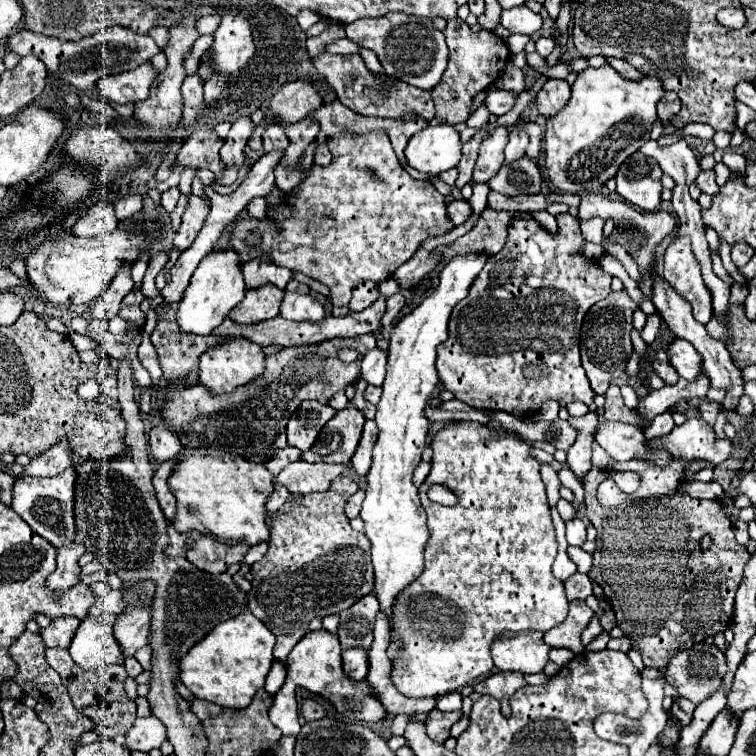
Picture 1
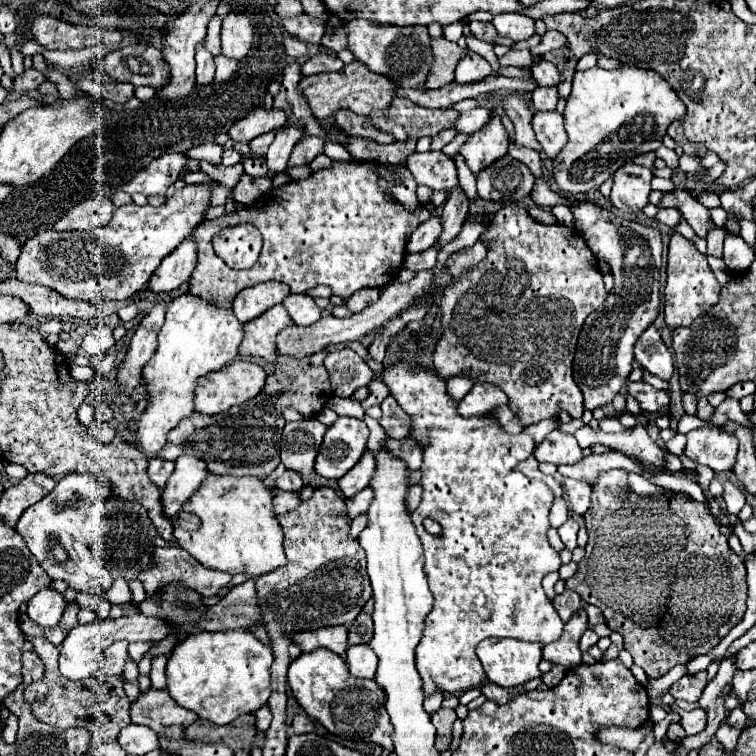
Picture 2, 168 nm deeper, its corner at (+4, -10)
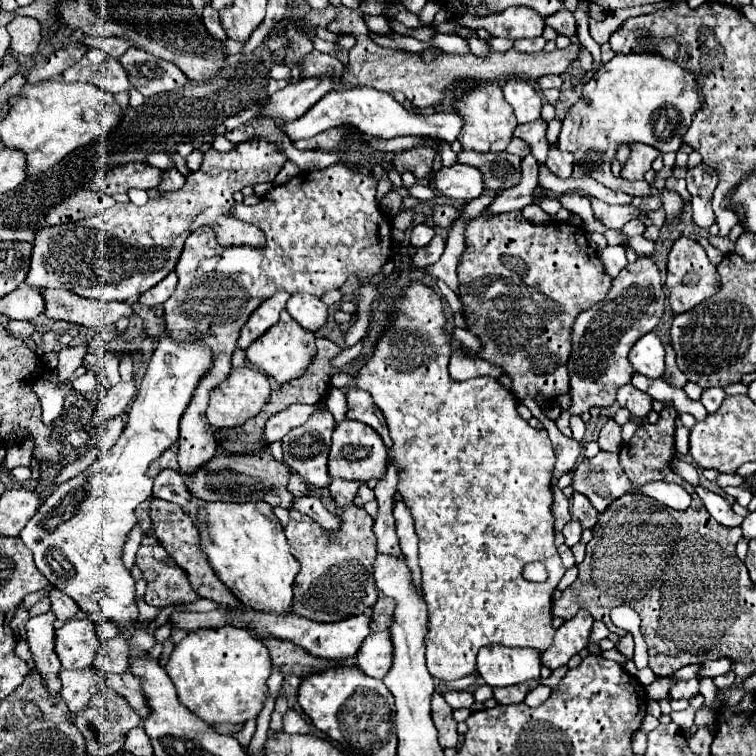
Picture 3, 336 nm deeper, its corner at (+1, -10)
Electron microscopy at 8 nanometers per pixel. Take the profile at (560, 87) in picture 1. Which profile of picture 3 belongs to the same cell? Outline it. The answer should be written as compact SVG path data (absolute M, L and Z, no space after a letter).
M557 143L549 145L549 157L547 157L547 167L557 175L557 177L571 177L573 169L573 155L569 151L561 151Z

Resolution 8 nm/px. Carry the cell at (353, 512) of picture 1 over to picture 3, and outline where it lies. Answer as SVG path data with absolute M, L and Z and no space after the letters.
M365 483L359 487L359 491L357 491L357 497L355 497L355 505L357 507L363 507L367 501L373 501L375 499L375 495L373 495L373 489L369 489Z

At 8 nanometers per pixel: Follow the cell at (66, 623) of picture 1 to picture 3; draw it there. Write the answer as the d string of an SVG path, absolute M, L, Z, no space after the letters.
M53 589L51 595L49 595L49 599L51 599L51 611L55 613L55 617L59 619L61 625L67 623L67 621L71 621L79 613L77 603L73 599L69 599L69 595L65 595L59 589Z

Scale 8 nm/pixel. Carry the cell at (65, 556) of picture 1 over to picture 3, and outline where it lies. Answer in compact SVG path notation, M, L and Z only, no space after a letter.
M47 611L27 621L27 645L33 653L33 667L45 677L47 689L57 693L59 681L59 657L55 653L55 613Z

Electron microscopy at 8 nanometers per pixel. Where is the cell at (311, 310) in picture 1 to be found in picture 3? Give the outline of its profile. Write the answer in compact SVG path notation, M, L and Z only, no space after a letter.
M293 293L285 309L301 327L309 331L317 331L327 321L327 305L309 293Z

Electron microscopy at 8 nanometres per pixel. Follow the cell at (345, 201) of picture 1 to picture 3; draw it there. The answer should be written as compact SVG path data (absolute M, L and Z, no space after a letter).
M335 163L321 171L299 173L285 185L277 185L271 191L267 191L267 195L257 205L247 207L243 203L235 203L235 217L241 221L255 221L255 225L265 233L265 247L219 247L215 241L215 233L209 227L199 227L195 233L187 237L183 253L175 267L175 273L179 277L177 289L163 303L167 321L165 327L171 327L171 331L183 331L187 339L203 339L203 343L211 343L211 349L215 351L215 355L219 355L219 359L215 361L215 371L211 371L211 375L207 375L207 379L203 379L203 383L197 387L181 419L177 461L183 475L195 475L195 471L205 467L217 453L213 427L205 419L209 391L227 377L231 369L231 355L237 349L239 331L249 319L249 315L259 307L259 303L277 291L303 291L321 297L327 291L341 289L351 275L367 283L369 279L381 275L383 265L393 259L393 223L391 217L379 209L375 199L375 187L375 179L365 177L359 171L345 167L343 163Z

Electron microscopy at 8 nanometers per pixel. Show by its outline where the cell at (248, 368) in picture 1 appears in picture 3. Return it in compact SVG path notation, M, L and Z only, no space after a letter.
M233 367L231 373L227 375L227 379L221 385L217 385L209 395L207 421L215 429L243 425L247 419L255 417L263 409L269 393L271 393L271 385L269 385L269 379L265 373L261 373L253 367L239 367L239 369Z

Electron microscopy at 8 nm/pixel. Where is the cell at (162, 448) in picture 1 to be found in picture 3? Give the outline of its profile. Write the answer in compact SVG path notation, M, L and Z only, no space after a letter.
M163 469L157 477L155 477L155 483L153 483L153 495L159 497L159 499L167 499L167 501L173 501L177 505L185 505L191 497L189 489L185 487L183 483L183 477L179 475L179 471L173 471L173 469Z

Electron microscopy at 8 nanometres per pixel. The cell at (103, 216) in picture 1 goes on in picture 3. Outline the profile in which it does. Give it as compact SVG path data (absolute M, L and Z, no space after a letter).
M79 191L77 195L65 199L47 215L47 225L61 225L69 221L81 221L93 217L115 203L111 195L97 193L97 191Z

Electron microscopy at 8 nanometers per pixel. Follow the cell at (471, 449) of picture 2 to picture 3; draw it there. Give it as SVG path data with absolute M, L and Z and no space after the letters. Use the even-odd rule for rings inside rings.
M411 283L403 291L403 297L399 299L399 305L395 305L395 309L399 309L399 313L397 313L395 321L385 329L385 333L377 345L375 355L371 359L367 359L365 367L359 371L357 385L373 395L377 407L387 417L389 433L393 439L393 447L391 447L389 455L391 455L391 459L399 461L401 467L405 467L403 483L399 483L399 493L403 495L403 501L407 503L407 507L411 507L411 513L415 519L415 531L419 537L419 567L423 571L421 589L423 589L423 597L427 599L427 605L429 605L429 631L425 637L427 669L437 681L455 681L455 679L469 677L469 675L477 673L475 657L483 645L499 643L499 645L507 645L507 647L533 647L533 649L545 651L553 643L553 637L557 631L553 627L553 611L551 611L553 591L565 573L565 567L561 563L557 547L553 545L555 517L551 513L551 505L553 505L551 471L553 471L553 463L555 463L555 453L553 453L551 441L547 437L547 431L529 427L529 423L517 413L517 399L513 397L511 391L503 389L497 383L497 379L477 377L471 381L457 383L449 377L449 373L447 373L447 365L449 365L449 357L451 357L449 337L447 337L447 331L443 329L445 327L445 315L443 315L441 297L437 293L433 293L433 289L429 289L423 283ZM533 561L541 561L547 567L549 579L545 583L533 583L533 581L527 581L523 577L523 567L527 563L533 563Z

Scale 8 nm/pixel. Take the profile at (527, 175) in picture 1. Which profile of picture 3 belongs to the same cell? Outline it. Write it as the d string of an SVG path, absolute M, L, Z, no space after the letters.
M461 151L457 161L477 167L483 173L485 191L501 193L505 189L515 187L521 181L521 157L511 155L507 151L491 153L491 155Z

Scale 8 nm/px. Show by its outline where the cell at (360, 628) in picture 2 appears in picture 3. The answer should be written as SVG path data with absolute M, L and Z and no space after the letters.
M379 595L377 603L371 607L371 633L385 631L391 625L391 611L393 611L393 599L387 599L385 595Z

